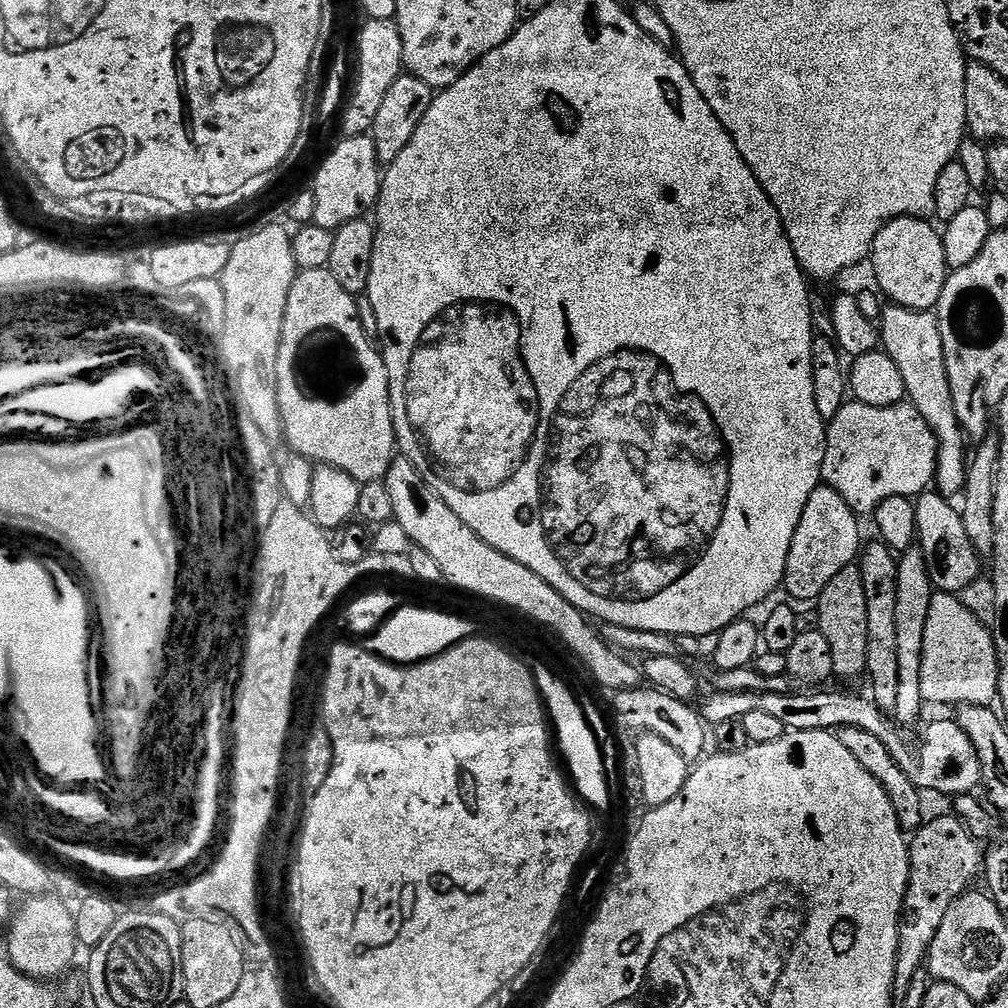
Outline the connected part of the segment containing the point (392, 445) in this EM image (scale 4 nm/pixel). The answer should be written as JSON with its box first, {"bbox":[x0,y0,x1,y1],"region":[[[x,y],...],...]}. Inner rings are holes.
{"bbox":[276,268,397,482],"region":[[[327,268],[318,270],[303,270],[297,275],[294,286],[288,295],[286,302],[286,314],[282,322],[282,342],[278,350],[278,374],[276,375],[276,389],[278,390],[278,406],[280,417],[284,423],[284,440],[289,448],[304,456],[305,459],[315,462],[317,465],[329,464],[346,474],[350,474],[361,482],[383,481],[397,455],[396,435],[394,434],[394,422],[392,421],[392,407],[390,406],[390,386],[388,375],[381,349],[377,347],[374,340],[367,336],[359,321],[358,310],[356,309],[356,297],[346,290],[342,290],[338,278],[329,272]]]}

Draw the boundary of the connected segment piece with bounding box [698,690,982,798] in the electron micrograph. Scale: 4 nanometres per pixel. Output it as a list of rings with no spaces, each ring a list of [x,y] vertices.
[[[791,690],[784,694],[774,693],[724,693],[709,691],[709,696],[698,704],[704,723],[709,726],[729,724],[742,719],[753,710],[771,714],[782,722],[789,732],[832,732],[841,728],[858,726],[858,730],[870,730],[874,738],[880,739],[894,754],[894,762],[914,782],[914,786],[925,793],[937,792],[940,796],[966,796],[975,793],[982,784],[982,762],[978,762],[978,750],[970,742],[966,730],[958,726],[955,719],[936,720],[924,732],[920,744],[911,744],[903,736],[900,724],[889,713],[882,711],[867,695],[850,696],[846,692],[820,692],[824,690]]]

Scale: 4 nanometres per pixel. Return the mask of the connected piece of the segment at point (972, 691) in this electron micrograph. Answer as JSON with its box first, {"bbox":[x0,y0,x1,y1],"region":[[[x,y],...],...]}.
{"bbox":[921,592,998,707],"region":[[[936,592],[926,619],[922,645],[921,696],[932,704],[993,707],[998,697],[998,662],[989,625],[984,625],[959,595]]]}

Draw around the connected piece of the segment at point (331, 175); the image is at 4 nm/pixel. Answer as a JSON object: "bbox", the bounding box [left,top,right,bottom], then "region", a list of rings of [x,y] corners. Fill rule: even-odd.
{"bbox":[312,135,382,231],"region":[[[371,135],[343,137],[341,141],[342,142],[325,158],[324,162],[317,170],[314,178],[314,185],[312,185],[312,191],[315,194],[315,218],[313,223],[322,226],[323,229],[330,229],[332,231],[336,231],[336,229],[340,228],[348,221],[361,219],[366,214],[364,213],[365,210],[371,211],[375,207],[376,200],[380,196],[380,182],[382,179],[382,168],[377,158],[377,147],[374,146]]]}

